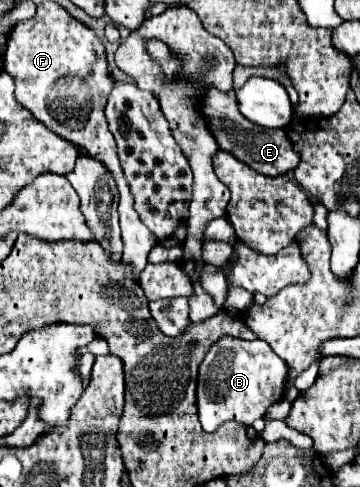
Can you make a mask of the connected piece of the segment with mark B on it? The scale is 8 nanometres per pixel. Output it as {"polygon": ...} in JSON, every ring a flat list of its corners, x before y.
{"polygon":[[222,337,218,343,210,347,206,353,200,375,198,375,198,415,204,431,216,431,224,421,238,421,244,425,252,425,256,419,262,419,268,407,284,397,284,385,288,377,288,365,284,359,274,355,274,351,266,345,266,341,242,341,232,337]]}

